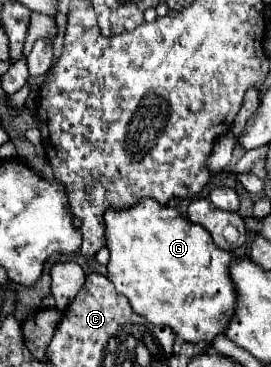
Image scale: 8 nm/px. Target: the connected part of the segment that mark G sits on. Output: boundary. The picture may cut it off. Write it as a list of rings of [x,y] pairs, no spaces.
[[[142,199],[130,209],[106,211],[106,247],[110,249],[108,273],[120,295],[126,295],[132,309],[154,325],[168,325],[180,339],[188,343],[206,343],[208,347],[218,335],[224,335],[234,309],[236,289],[230,279],[230,265],[238,261],[238,255],[214,245],[210,233],[196,223],[180,217],[172,207],[164,207],[154,199]]]

